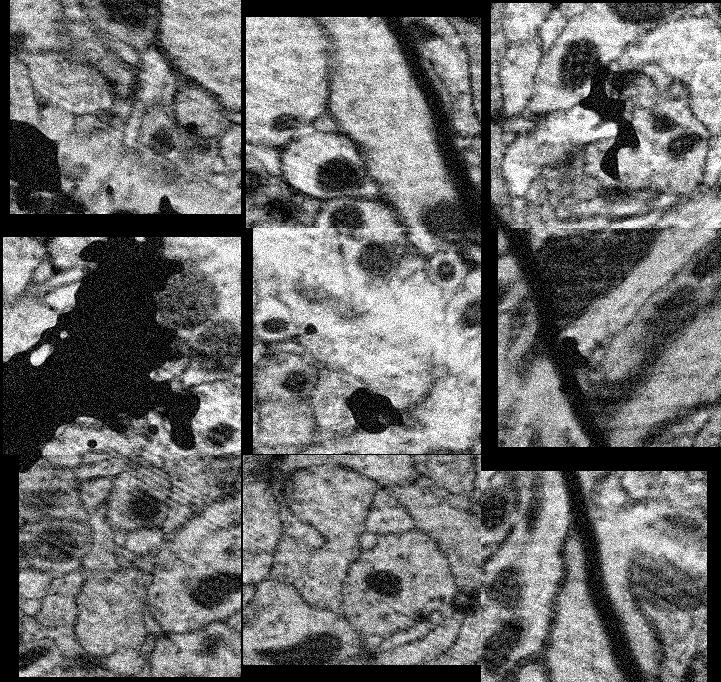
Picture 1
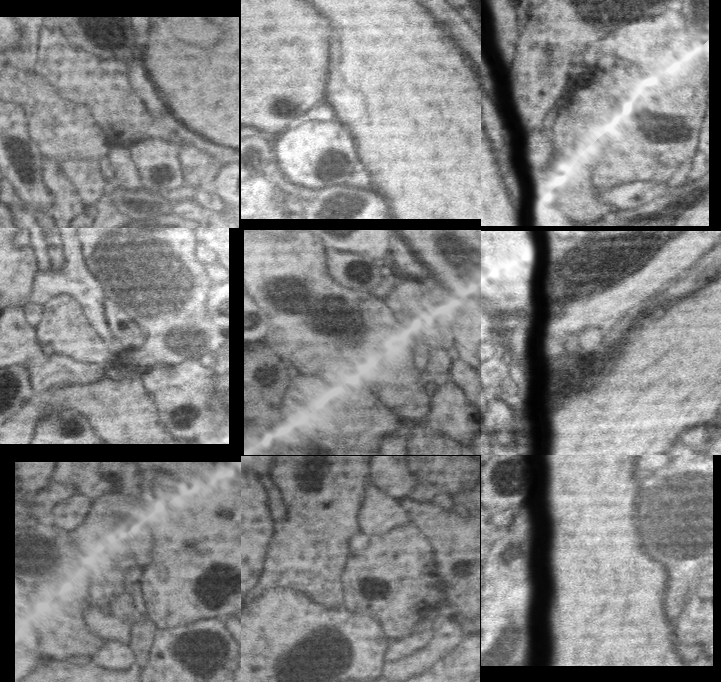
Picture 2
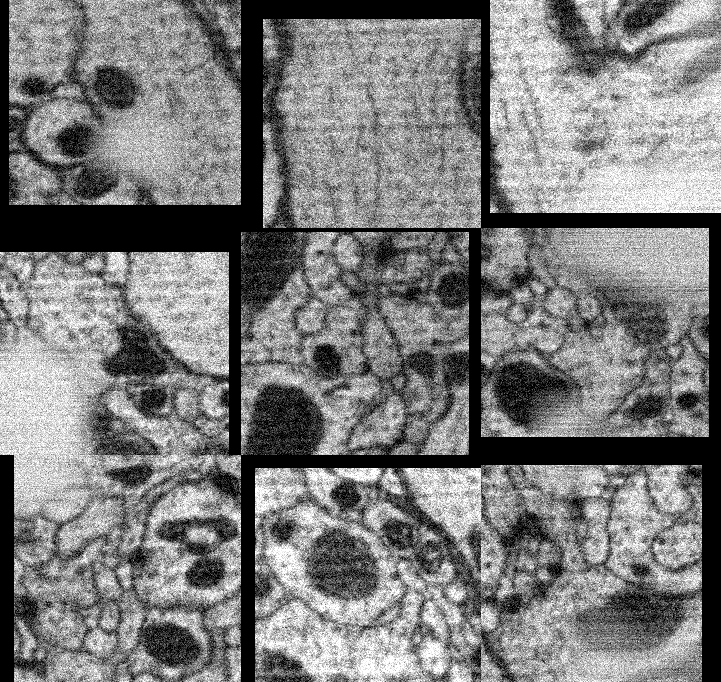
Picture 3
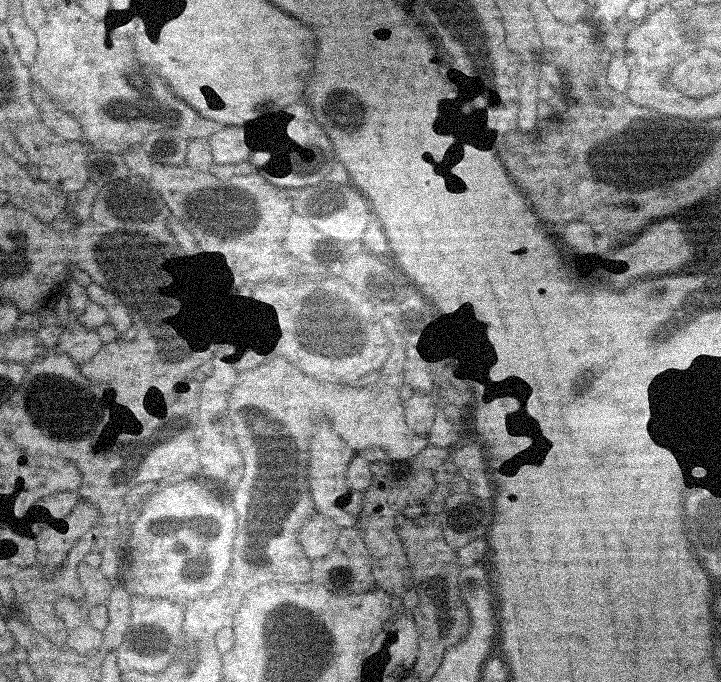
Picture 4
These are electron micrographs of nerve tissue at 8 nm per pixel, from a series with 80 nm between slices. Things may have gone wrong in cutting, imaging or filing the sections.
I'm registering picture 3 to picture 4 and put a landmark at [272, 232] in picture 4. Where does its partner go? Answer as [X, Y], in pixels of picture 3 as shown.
[286, 472]

